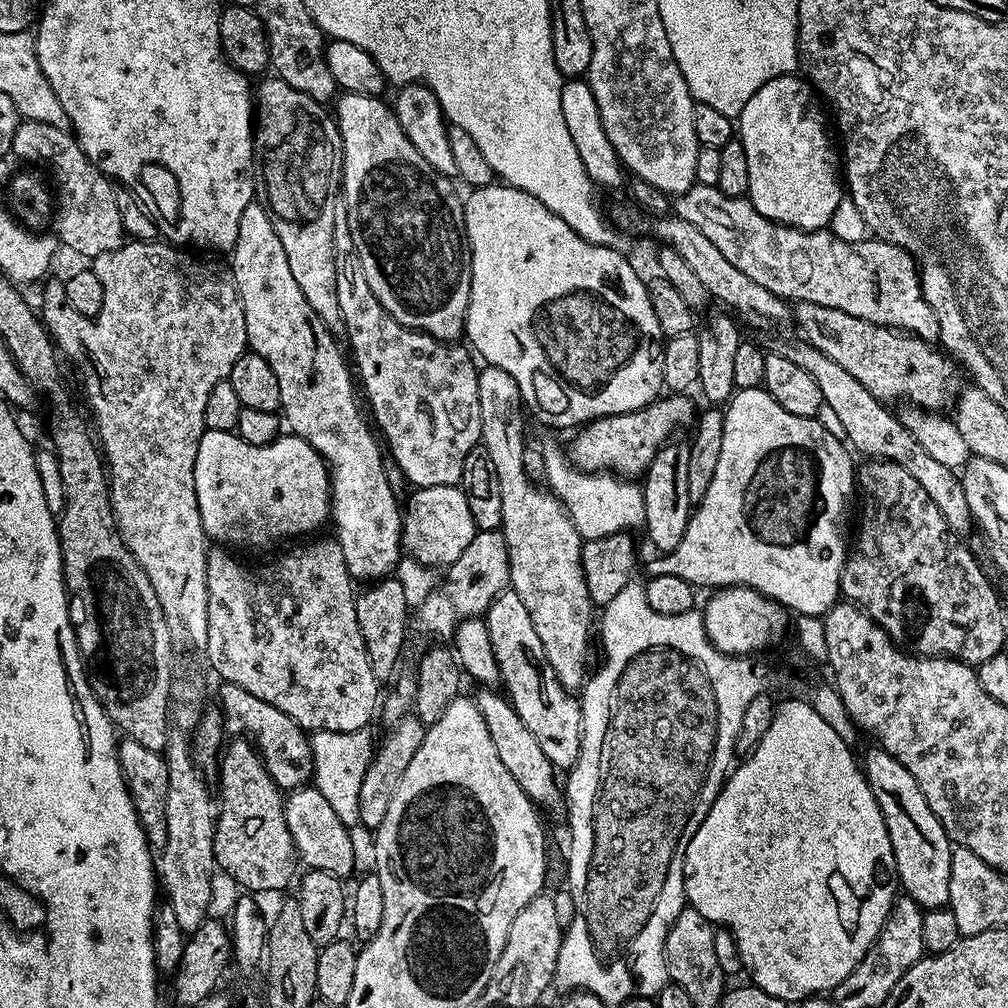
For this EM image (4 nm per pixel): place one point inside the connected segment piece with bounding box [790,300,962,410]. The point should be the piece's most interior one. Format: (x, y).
(894, 365)

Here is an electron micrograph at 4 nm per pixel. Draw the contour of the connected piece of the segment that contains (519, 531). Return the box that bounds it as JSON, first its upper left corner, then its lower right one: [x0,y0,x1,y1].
[479,366,594,694]

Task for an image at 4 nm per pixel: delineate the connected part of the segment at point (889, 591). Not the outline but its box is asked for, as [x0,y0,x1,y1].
[840,458,1005,666]

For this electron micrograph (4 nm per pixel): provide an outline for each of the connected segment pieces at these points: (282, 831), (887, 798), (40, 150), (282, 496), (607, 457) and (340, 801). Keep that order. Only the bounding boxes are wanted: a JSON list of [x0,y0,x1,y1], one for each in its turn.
[[213,738,298,894],[862,746,954,910],[11,119,126,258],[194,431,330,548],[570,394,698,478],[312,731,374,824]]

